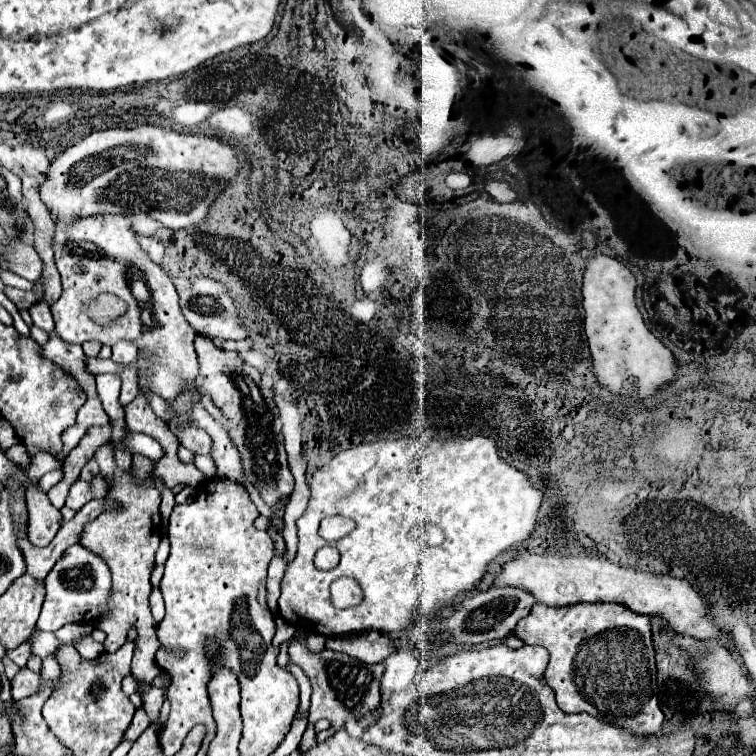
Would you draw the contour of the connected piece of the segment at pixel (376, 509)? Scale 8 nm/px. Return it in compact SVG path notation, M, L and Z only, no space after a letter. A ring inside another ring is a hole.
M474 435L470 439L448 441L378 441L340 451L332 461L320 467L310 481L310 501L306 513L296 521L298 553L282 577L278 613L294 629L326 637L360 631L402 631L420 615L418 605L424 589L432 589L438 605L452 605L486 575L492 559L496 559L504 549L528 539L536 527L540 501L542 493L518 469L500 459L496 443L490 437ZM330 515L346 515L354 519L356 529L340 541L324 541L318 535L318 523ZM324 545L336 547L340 553L340 563L332 571L318 571L314 567L314 555ZM338 577L352 577L360 583L364 601L358 607L344 611L336 611L332 607L328 587Z

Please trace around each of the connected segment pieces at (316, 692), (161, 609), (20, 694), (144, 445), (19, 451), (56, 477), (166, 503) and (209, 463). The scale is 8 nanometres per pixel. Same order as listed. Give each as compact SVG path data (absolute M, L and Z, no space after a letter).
M304 635L304 639L300 639L300 643L292 643L292 647L288 649L290 661L300 665L312 683L310 717L308 717L308 725L300 742L302 751L306 751L315 745L314 724L318 719L328 719L330 727L334 731L340 731L346 721L350 721L350 719L358 721L366 713L378 709L378 705L380 705L380 687L378 685L380 685L380 677L384 673L382 663L366 665L358 659L352 659L348 655L344 657L342 653L328 651L328 649L324 649L322 653L316 655L316 653L310 653L304 643L306 643L306 635Z
M154 587L152 595L150 595L150 611L152 611L154 621L160 623L165 615L165 605L162 603L162 593L158 587Z
M20 669L18 675L12 679L12 697L14 701L30 697L38 691L38 687L40 687L40 675L30 669Z
M126 431L126 447L134 453L140 451L142 455L150 457L152 461L158 461L164 457L164 449L158 445L158 441L154 441L150 435L144 433L134 433L134 431Z
M22 443L10 447L10 449L6 451L6 455L8 455L12 461L16 461L16 465L20 465L20 467L24 467L24 463L28 463L28 453L26 453L26 449L24 449Z
M56 470L49 473L44 474L40 480L38 481L38 484L40 484L40 489L47 493L50 488L52 488L54 485L59 483L63 478L63 472Z
M159 479L157 480L156 486L161 494L161 525L168 525L170 513L172 512L172 509L175 506L175 495L170 489L167 489Z
M194 455L194 465L206 475L206 477L216 477L216 465L208 455Z

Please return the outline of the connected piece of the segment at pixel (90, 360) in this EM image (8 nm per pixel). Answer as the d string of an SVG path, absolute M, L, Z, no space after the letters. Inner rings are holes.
M86 357L84 359L86 361L86 369L88 369L88 373L92 373L92 375L98 375L98 373L118 373L118 365L116 363L112 363L112 361L96 361L96 357Z

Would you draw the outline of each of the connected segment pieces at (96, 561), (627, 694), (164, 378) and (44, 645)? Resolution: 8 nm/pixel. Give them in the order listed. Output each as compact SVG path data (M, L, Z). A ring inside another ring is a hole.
M70 545L62 553L44 583L46 599L38 619L40 631L58 631L68 623L94 623L100 611L106 607L112 587L108 565L98 555L92 555L88 549L78 545Z
M536 603L528 617L520 619L516 625L516 637L520 637L526 645L542 645L548 649L550 661L544 677L564 713L584 711L638 737L652 737L660 731L664 713L658 705L656 663L648 615L638 615L620 603L576 603L566 607L548 607Z
M90 215L80 217L74 223L60 221L56 223L52 237L52 249L61 277L62 296L50 308L56 323L54 331L64 341L84 343L88 339L98 339L108 347L116 345L118 341L134 341L138 345L138 355L152 363L152 371L138 377L140 389L152 391L168 403L186 389L194 387L198 377L198 359L194 351L196 333L180 315L178 293L172 279L140 249L128 217ZM100 291L112 291L128 303L126 315L108 329L94 325L82 309L82 303L94 299L100 295Z
M34 633L34 637L32 637L32 647L34 647L34 655L38 655L40 659L46 659L50 653L54 653L60 645L62 645L62 641L54 635L54 633Z

